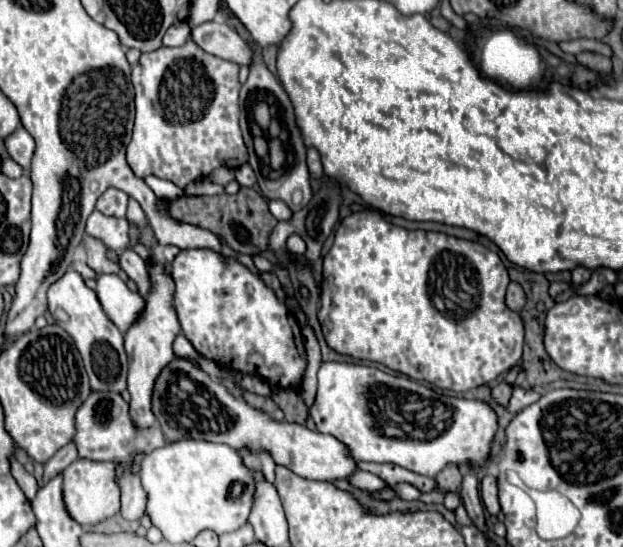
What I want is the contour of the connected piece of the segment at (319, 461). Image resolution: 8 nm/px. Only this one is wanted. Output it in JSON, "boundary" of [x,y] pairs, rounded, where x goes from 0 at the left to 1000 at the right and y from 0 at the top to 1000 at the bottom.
{"boundary":[[[281,654],[268,673],[262,673],[262,680],[249,702],[249,713],[246,713],[246,753],[249,753],[249,764],[271,808],[294,804],[294,801],[316,801],[316,804],[355,808],[377,823],[396,815],[400,823],[416,826],[425,819],[435,826],[435,834],[445,848],[454,848],[464,859],[470,859],[474,867],[480,867],[483,874],[496,874],[496,878],[557,878],[560,870],[567,870],[573,863],[570,837],[563,837],[563,830],[557,830],[557,815],[551,815],[551,808],[544,808],[541,801],[535,801],[528,793],[502,790],[483,775],[438,768],[432,757],[409,750],[393,731],[374,728],[352,698],[339,695],[323,673],[313,673],[297,654]]]}

